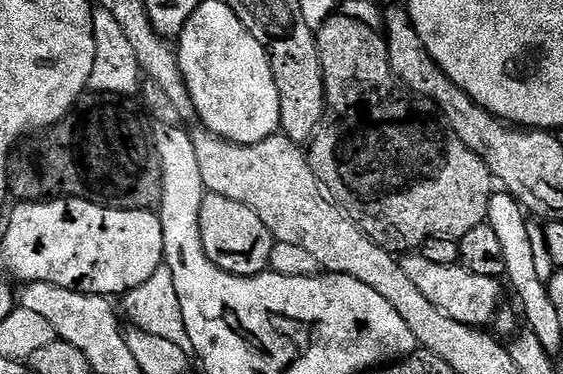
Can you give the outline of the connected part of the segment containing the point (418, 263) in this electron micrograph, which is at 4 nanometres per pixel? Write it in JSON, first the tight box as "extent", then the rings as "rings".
{"extent":[401,253,503,329],"rings":[[[414,253],[403,258],[401,265],[404,273],[408,273],[412,285],[416,285],[416,289],[420,289],[420,293],[424,293],[424,297],[428,297],[428,301],[432,301],[432,305],[436,305],[436,309],[440,309],[448,317],[466,323],[470,327],[482,329],[493,324],[503,306],[503,284],[497,279],[480,277],[461,265],[453,267],[432,265],[432,261],[428,261],[421,253]]]}

